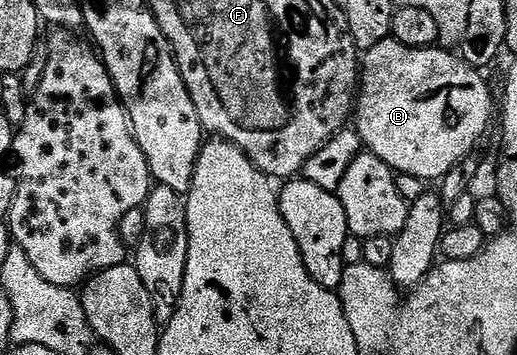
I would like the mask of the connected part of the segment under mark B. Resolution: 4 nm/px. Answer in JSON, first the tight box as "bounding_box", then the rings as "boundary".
{"bounding_box":[353,37,497,180],"boundary":[[[390,37],[381,40],[381,44],[373,44],[373,48],[365,51],[361,58],[361,77],[357,87],[357,105],[353,110],[353,126],[359,131],[359,138],[364,147],[370,153],[383,161],[396,174],[408,174],[417,176],[424,180],[441,180],[453,169],[458,162],[465,161],[466,158],[472,157],[476,153],[475,145],[482,140],[487,134],[487,129],[491,126],[491,117],[496,117],[497,102],[491,99],[491,90],[487,87],[487,82],[482,78],[480,71],[476,67],[470,66],[463,61],[458,53],[452,52],[447,48],[409,48],[401,44],[396,38]]]}

